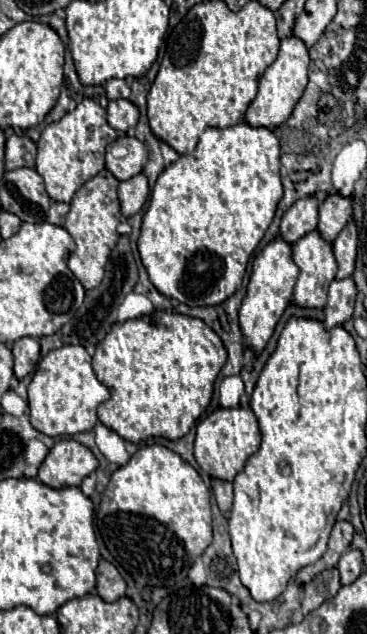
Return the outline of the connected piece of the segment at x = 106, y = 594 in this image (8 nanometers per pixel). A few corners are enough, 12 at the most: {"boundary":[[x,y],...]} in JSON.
{"boundary":[[108,560],[96,570],[96,592],[114,602],[126,582]]}

